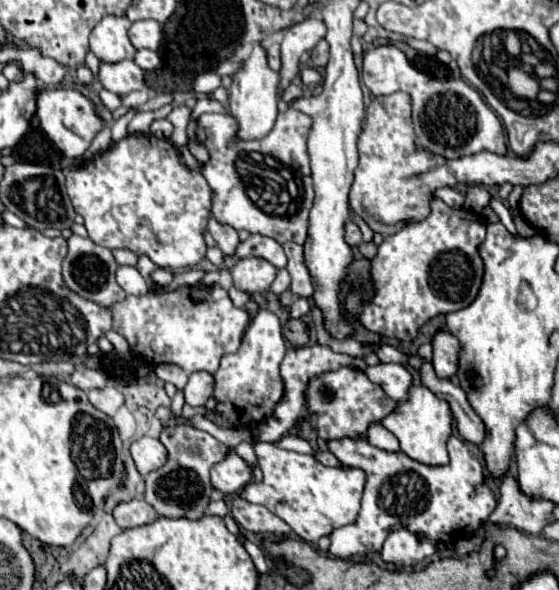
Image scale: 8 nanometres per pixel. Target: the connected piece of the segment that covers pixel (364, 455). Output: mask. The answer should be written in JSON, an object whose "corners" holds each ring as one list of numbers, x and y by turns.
{"corners":[[450,437,448,441,448,453,450,453,450,463,446,467,428,467,422,465,414,459,410,459,404,453,388,453,382,451,378,447,372,447,366,439,338,439,338,441,330,441,328,443,330,451,348,467,360,467,366,473,366,489,362,495,362,511,356,519,356,523,334,529,330,533,330,553,332,557,340,557,340,559,350,559,356,555,364,555,364,557,372,557,372,553,382,549,382,543,388,535,388,531,394,529,410,529,416,533,424,533,428,539,436,541,436,543,452,543,452,541,460,541,466,539,470,535,474,535,490,517,490,513,496,507,496,499,492,495,492,491,488,489,488,485,484,483,484,471,482,465,476,457,470,455,468,447,464,445,462,439,458,437]]}

